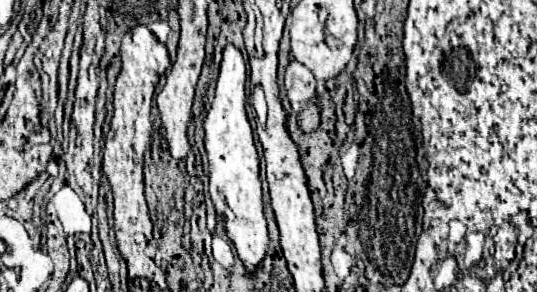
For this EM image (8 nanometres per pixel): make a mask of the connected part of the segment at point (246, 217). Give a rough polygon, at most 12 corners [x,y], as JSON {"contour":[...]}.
{"contour":[[228,45],[204,121],[210,197],[246,269],[266,255],[246,63]]}

